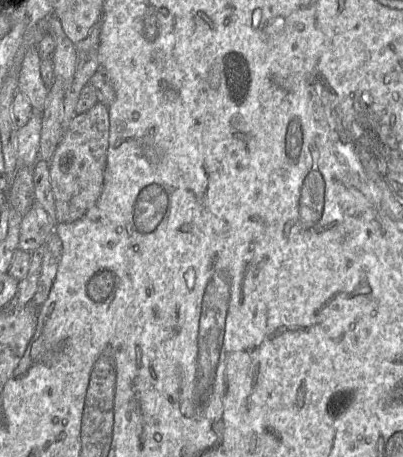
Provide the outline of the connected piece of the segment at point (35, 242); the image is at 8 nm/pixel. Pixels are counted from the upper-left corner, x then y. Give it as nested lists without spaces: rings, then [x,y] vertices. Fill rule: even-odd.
[[[34,202],[31,209],[22,217],[18,249],[33,252],[44,245],[54,231],[54,226],[45,209]]]

